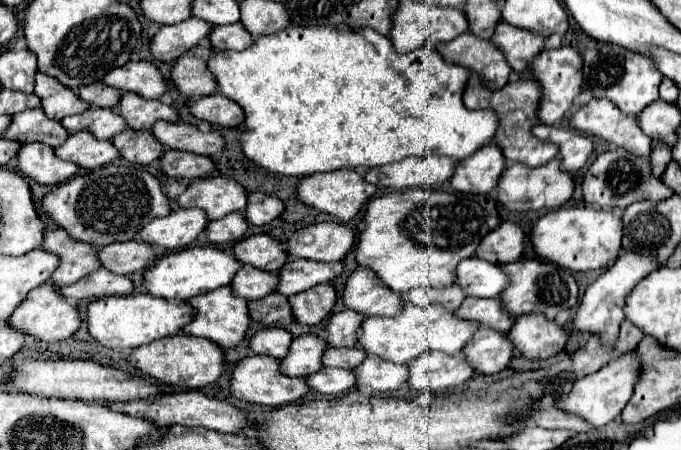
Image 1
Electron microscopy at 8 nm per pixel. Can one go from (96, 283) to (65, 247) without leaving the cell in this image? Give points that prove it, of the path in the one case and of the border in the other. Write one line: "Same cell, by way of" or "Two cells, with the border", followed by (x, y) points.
Two cells, with the border (59, 288), (77, 283), (80, 279), (88, 277), (88, 275), (99, 271), (102, 267)

